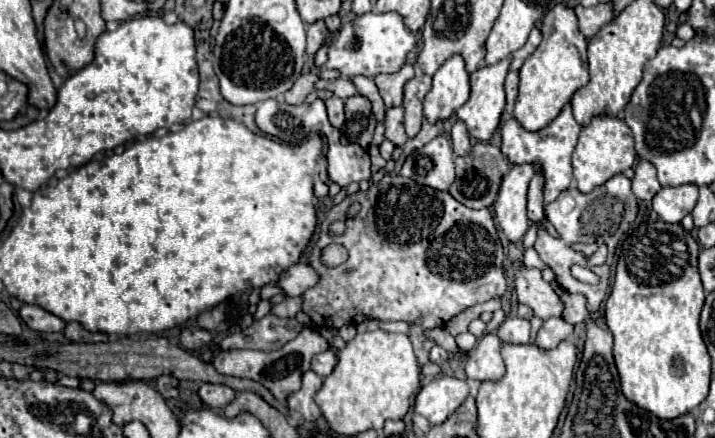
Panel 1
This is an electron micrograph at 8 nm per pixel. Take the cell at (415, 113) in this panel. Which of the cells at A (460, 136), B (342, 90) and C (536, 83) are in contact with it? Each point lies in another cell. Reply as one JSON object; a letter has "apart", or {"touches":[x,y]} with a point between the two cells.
{"A":"apart","B":"apart","C":"apart"}

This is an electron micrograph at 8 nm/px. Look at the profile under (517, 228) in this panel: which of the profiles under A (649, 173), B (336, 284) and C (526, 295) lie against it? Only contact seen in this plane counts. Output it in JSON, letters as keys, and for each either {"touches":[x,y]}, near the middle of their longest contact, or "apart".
{"A":"apart","B":{"touches":[494,222]},"C":"apart"}

